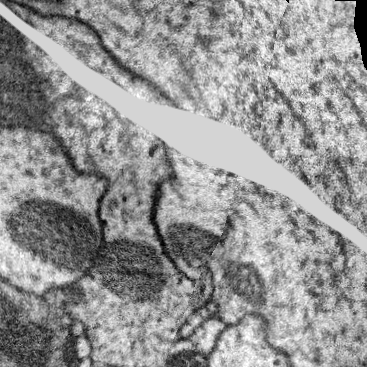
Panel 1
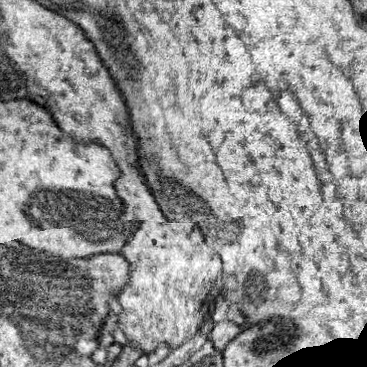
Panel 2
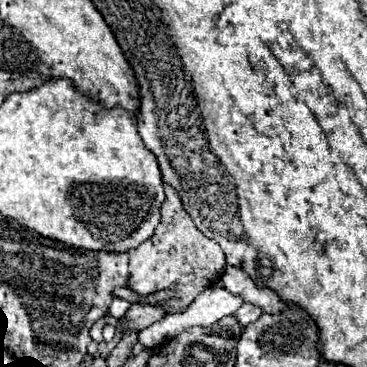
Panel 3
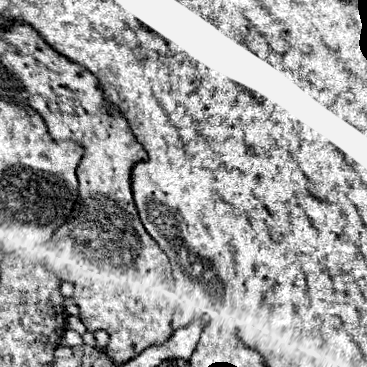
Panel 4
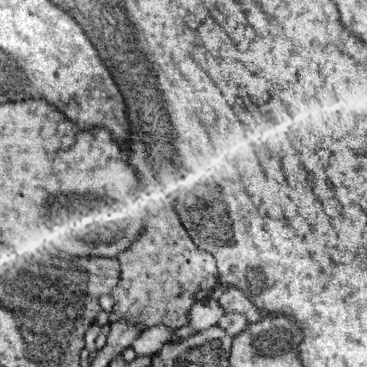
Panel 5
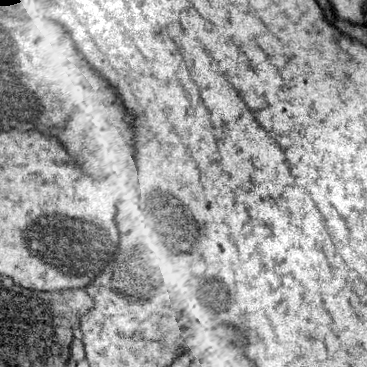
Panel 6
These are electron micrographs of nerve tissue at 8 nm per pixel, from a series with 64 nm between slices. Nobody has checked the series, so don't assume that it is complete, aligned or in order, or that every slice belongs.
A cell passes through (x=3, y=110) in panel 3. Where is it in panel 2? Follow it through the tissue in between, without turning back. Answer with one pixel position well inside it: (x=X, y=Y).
(x=4, y=169)

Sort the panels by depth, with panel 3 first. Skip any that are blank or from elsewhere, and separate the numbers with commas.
3, 5, 2, 6, 1, 4

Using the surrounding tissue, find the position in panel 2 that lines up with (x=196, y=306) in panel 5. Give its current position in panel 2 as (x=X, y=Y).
(x=199, y=314)

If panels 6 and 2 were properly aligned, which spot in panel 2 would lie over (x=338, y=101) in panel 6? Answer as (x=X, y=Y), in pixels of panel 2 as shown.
(x=358, y=92)

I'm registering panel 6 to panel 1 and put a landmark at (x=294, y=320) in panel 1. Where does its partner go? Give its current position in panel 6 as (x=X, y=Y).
(x=262, y=333)

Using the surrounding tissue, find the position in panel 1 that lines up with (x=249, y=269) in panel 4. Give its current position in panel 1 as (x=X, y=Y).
(x=295, y=279)

